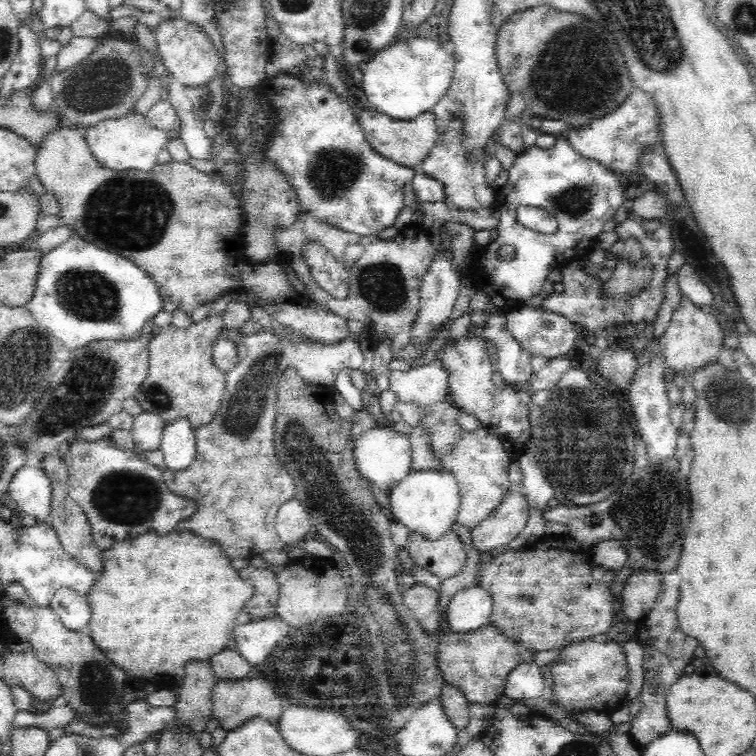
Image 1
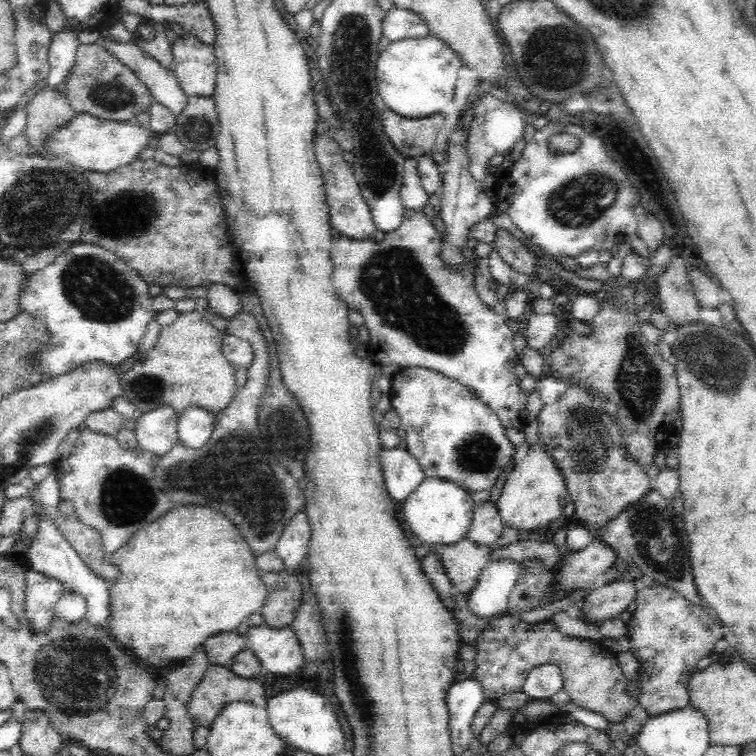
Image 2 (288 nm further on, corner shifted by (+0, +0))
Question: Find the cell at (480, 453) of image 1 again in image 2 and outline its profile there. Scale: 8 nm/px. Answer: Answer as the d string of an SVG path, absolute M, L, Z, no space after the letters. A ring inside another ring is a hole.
M490 502L486 504L476 504L476 510L472 514L472 524L468 530L468 540L480 544L480 546L490 546L496 548L502 530L506 524L500 520L498 508L494 508Z

